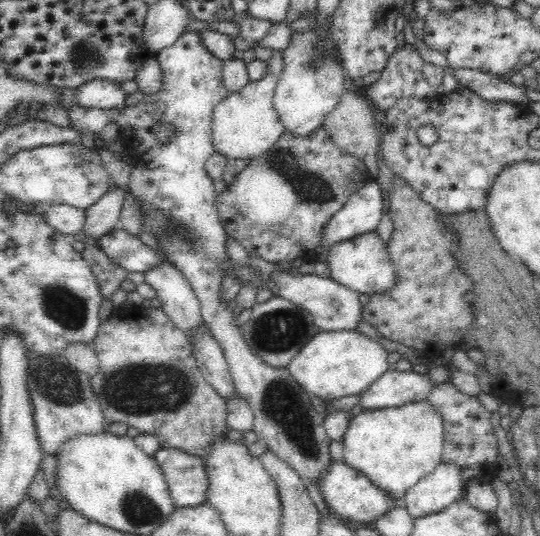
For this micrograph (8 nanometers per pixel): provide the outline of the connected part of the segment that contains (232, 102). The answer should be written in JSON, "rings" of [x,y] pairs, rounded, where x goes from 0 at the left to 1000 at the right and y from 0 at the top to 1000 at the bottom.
{"rings":[[[507,95],[507,106],[493,118],[493,138],[463,151],[444,168],[424,172],[396,201],[391,220],[396,276],[424,297],[470,297],[509,271],[528,248],[530,233],[507,201],[506,179],[522,134],[520,97]]]}

